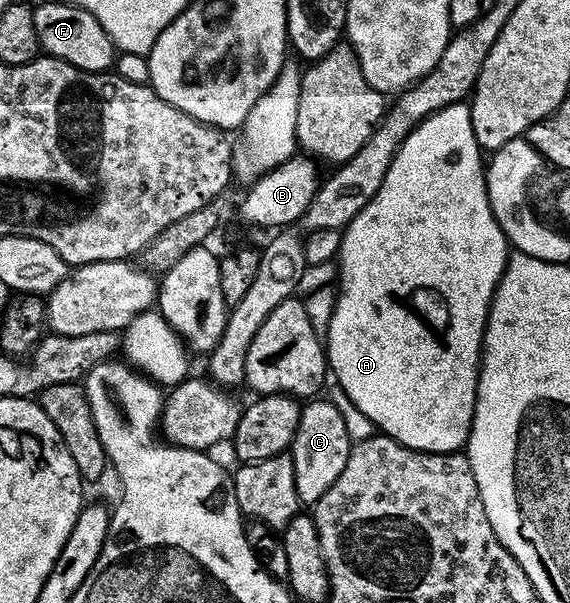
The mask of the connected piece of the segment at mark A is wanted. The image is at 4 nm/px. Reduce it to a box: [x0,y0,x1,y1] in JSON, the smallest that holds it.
[325,103,509,453]

